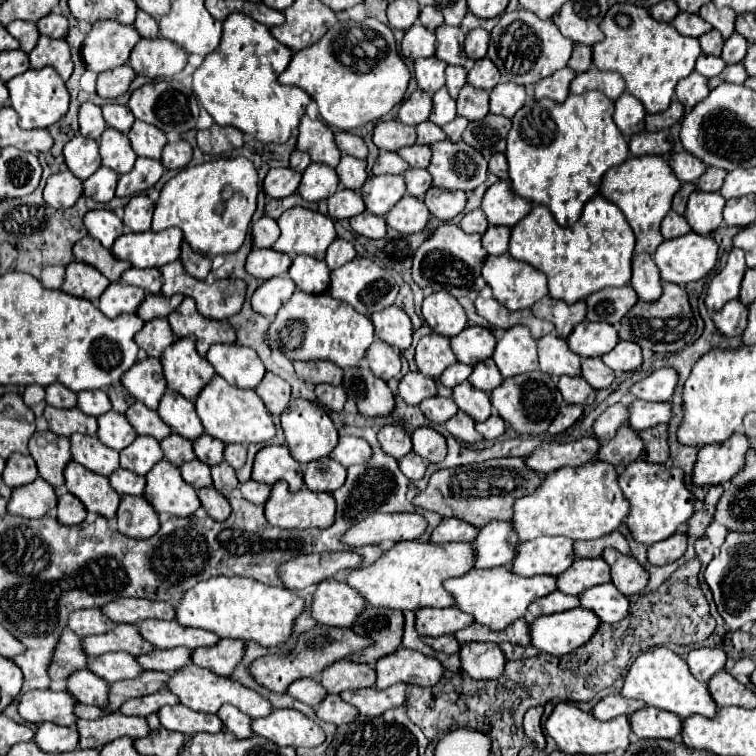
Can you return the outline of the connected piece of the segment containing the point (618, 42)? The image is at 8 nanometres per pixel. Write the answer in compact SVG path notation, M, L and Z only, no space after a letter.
M611 5L599 29L605 39L593 45L593 65L601 71L621 73L627 91L643 103L647 113L659 113L669 107L677 81L693 71L701 55L697 39L677 33L669 23L655 21L647 9L637 5Z

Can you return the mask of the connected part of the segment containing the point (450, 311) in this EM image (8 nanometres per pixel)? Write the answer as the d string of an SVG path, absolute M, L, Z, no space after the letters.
M431 293L423 299L423 317L429 327L445 337L455 337L467 327L467 315L459 301L445 293Z

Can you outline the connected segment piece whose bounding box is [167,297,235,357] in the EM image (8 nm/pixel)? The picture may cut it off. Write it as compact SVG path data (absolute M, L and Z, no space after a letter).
M185 297L183 303L167 317L171 331L177 337L195 335L197 351L205 357L207 349L213 343L235 343L235 331L227 321L207 319L197 311L197 305L191 297Z

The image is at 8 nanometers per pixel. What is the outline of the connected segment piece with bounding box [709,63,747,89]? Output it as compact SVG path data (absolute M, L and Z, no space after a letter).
M743 63L727 65L721 75L709 79L709 89L715 89L717 85L721 85L721 83L725 83L725 81L729 81L729 83L743 83L745 79L747 79L747 71L745 71Z

